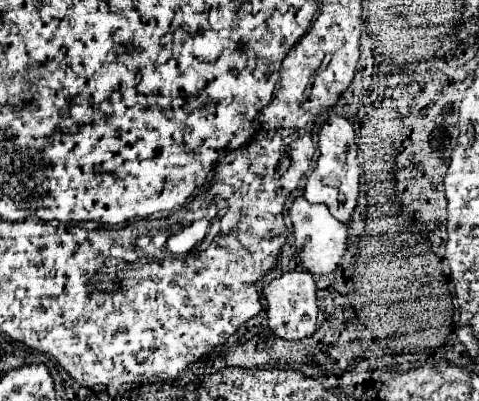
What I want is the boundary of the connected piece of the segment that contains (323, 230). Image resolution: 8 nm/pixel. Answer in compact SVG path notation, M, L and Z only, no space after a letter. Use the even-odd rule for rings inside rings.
M298 196L296 202L290 208L290 218L294 226L294 244L298 248L298 258L302 260L302 266L312 276L330 276L336 272L336 268L342 262L342 256L346 252L348 242L348 228L338 222L326 206L322 204L310 204L304 200L304 196Z

